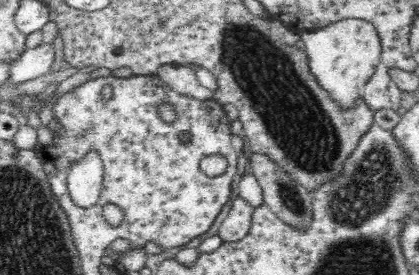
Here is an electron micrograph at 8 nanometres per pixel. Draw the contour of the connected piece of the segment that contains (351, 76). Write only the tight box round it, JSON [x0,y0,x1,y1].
[301,18,382,107]

